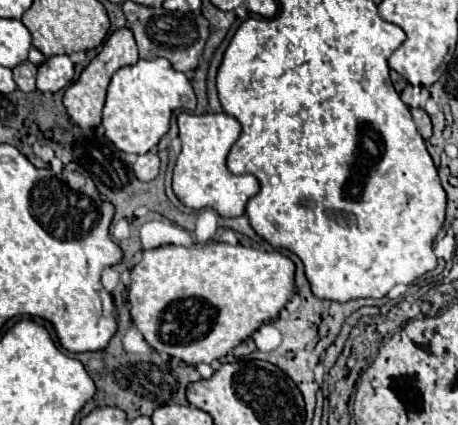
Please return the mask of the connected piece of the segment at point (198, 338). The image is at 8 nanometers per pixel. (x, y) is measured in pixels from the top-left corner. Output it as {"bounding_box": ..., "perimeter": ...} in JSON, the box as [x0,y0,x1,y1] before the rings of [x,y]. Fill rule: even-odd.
{"bounding_box":[127,242,295,364],"perimeter":[[[205,242],[191,246],[159,246],[145,250],[131,270],[133,284],[127,290],[131,318],[145,340],[161,354],[169,354],[187,364],[211,364],[227,356],[237,344],[247,340],[259,326],[277,320],[279,312],[295,294],[295,264],[281,252],[265,252],[252,246],[231,246],[223,242]]]}

